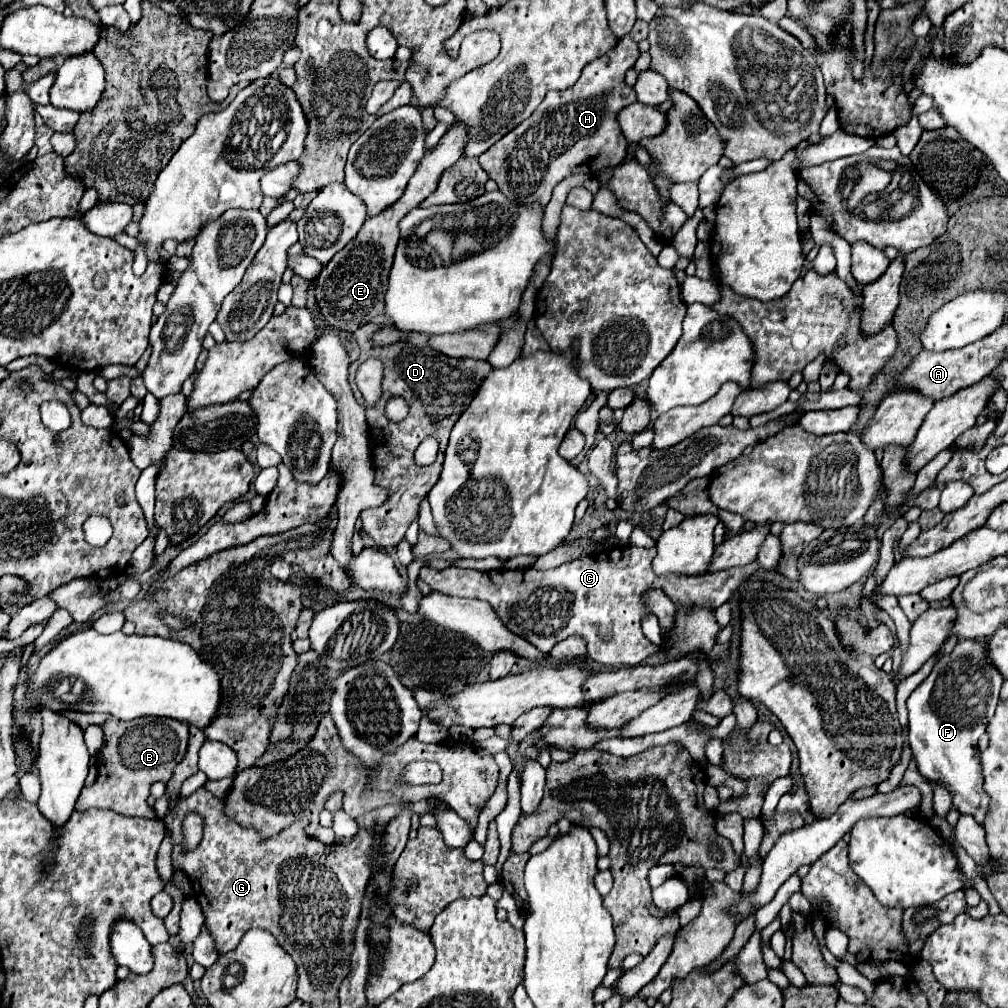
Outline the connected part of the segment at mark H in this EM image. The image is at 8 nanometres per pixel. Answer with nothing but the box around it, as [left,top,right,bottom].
[478,36,638,206]

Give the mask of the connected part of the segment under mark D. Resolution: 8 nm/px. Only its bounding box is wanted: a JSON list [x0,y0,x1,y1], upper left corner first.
[350,316,492,548]

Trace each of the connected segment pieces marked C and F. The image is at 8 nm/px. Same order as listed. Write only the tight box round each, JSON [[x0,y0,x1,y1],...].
[[420,546,760,666],[908,640,1004,826]]

